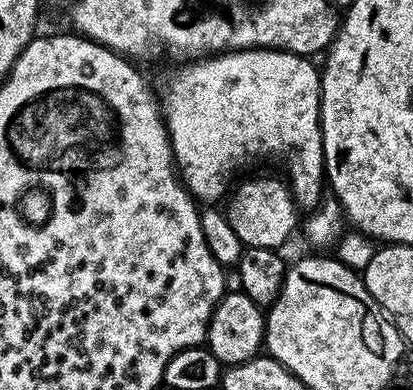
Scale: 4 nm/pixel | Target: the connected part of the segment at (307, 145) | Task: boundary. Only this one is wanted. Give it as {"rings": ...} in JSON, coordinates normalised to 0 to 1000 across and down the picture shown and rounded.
{"rings":[[[538,133],[513,149],[455,156],[453,169],[429,169],[402,200],[400,228],[385,236],[385,264],[409,354],[419,362],[419,405],[433,423],[433,449],[460,503],[479,515],[496,513],[487,518],[525,518],[535,500],[542,505],[557,490],[554,462],[576,459],[574,438],[591,421],[642,410],[668,390],[700,390],[697,459],[709,510],[729,528],[770,521],[768,482],[789,479],[792,454],[772,356],[772,185],[748,174],[748,164],[746,151],[709,133]]]}

